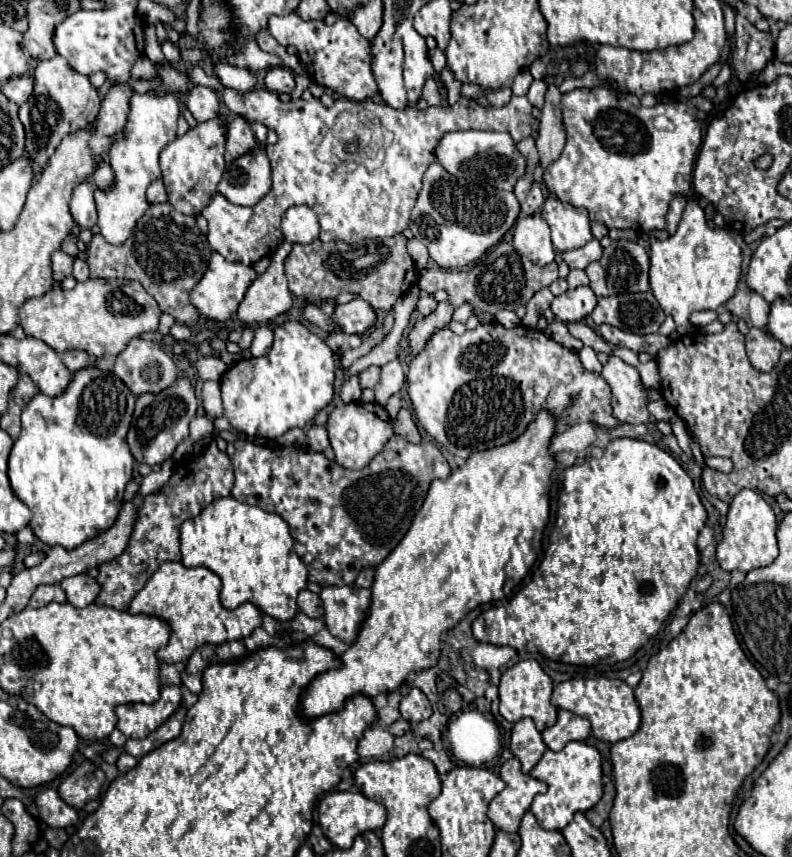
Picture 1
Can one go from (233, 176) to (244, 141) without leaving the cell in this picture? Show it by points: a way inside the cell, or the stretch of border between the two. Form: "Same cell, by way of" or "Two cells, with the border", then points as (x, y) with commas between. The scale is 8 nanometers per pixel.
Two cells, with the border (226, 163), (231, 163), (233, 160), (249, 152), (262, 148), (250, 123)

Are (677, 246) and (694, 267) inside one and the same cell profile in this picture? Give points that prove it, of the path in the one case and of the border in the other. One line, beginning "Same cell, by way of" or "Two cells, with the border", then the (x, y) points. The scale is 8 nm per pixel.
Same cell, by way of (692, 269)

